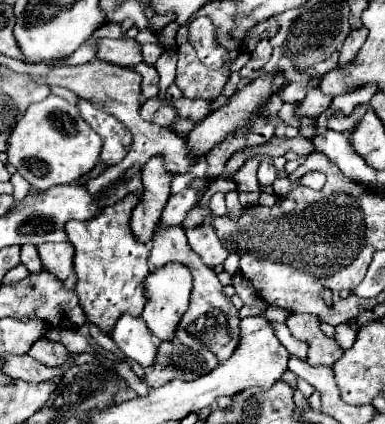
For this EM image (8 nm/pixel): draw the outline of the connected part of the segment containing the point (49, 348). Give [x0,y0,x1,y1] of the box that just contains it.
[27,337,69,367]

